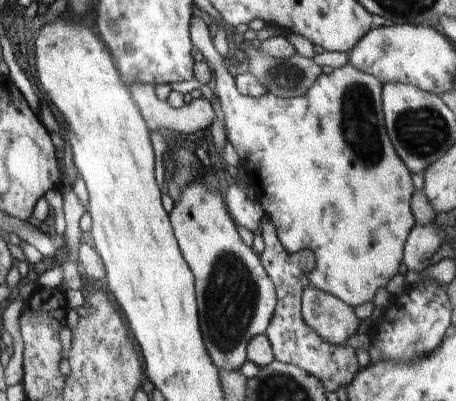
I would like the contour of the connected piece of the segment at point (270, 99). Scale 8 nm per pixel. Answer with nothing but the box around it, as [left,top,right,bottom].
[189,16,415,309]

